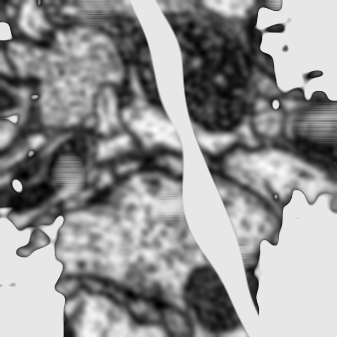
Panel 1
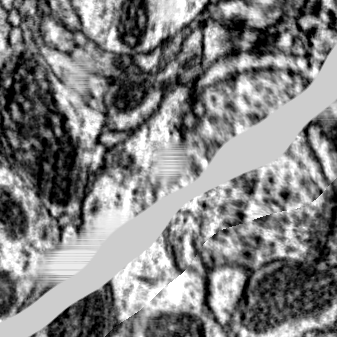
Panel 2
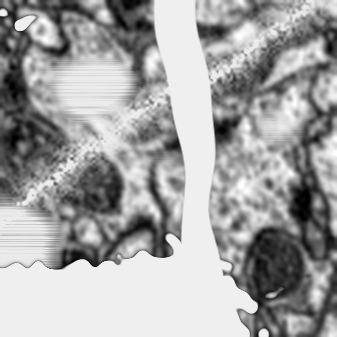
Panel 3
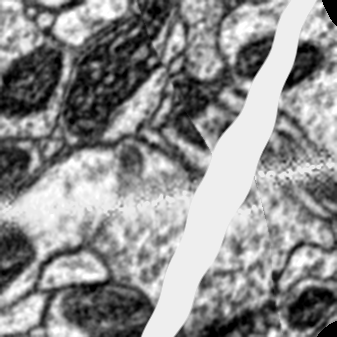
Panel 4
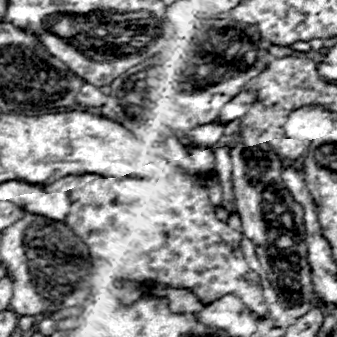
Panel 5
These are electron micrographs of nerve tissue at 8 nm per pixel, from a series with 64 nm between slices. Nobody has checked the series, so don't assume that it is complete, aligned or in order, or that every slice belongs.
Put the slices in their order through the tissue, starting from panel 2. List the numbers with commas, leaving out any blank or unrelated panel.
2, 4, 5, 1, 3

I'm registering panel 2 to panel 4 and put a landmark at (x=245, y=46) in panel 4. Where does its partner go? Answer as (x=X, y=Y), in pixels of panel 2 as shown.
(x=118, y=26)

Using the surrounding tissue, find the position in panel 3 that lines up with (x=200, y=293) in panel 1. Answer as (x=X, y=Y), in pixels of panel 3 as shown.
(x=283, y=248)

